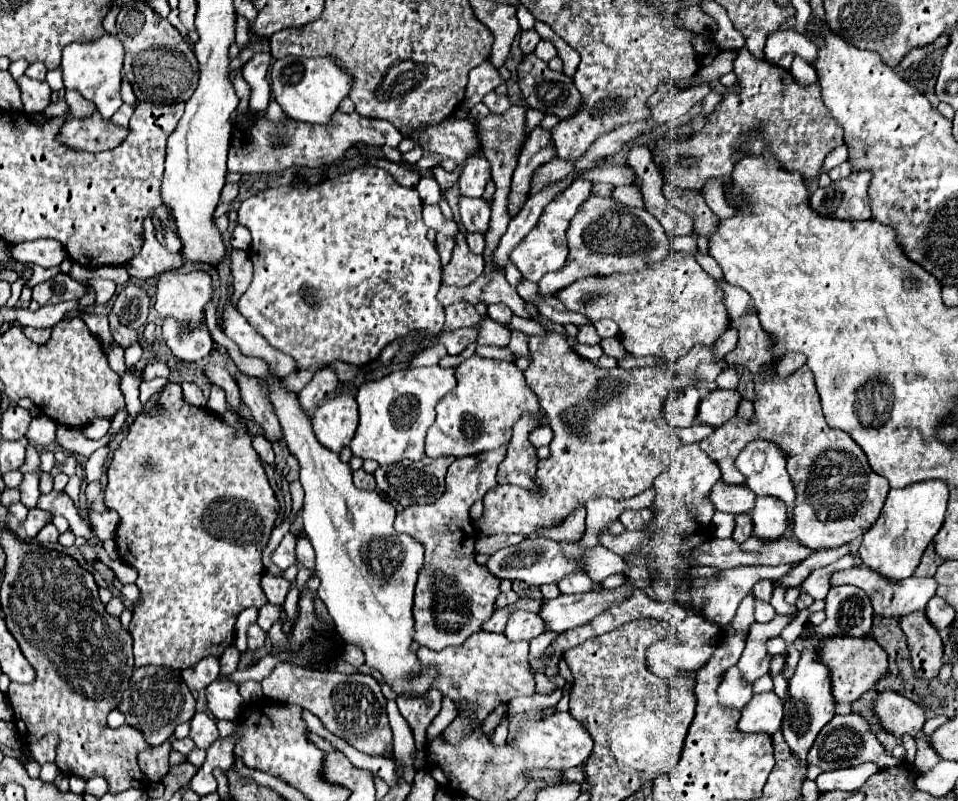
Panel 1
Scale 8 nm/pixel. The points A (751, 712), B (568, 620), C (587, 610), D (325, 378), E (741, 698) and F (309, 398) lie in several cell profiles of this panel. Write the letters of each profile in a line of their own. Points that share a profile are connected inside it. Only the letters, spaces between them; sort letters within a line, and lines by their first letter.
A
B C
D F
E

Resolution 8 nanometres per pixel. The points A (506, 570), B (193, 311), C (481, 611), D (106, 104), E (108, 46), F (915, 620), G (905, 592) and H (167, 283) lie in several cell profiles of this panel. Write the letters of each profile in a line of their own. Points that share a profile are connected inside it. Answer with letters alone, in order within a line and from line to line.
A
B H
C
D E
F
G

